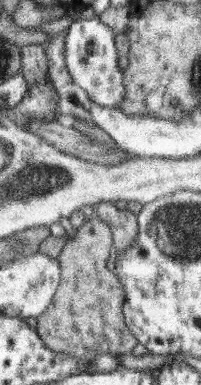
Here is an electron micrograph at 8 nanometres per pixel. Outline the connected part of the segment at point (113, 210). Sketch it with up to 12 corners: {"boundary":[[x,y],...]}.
{"boundary":[[112,201],[98,203],[94,214],[109,225],[113,248],[132,247],[137,214]]}

